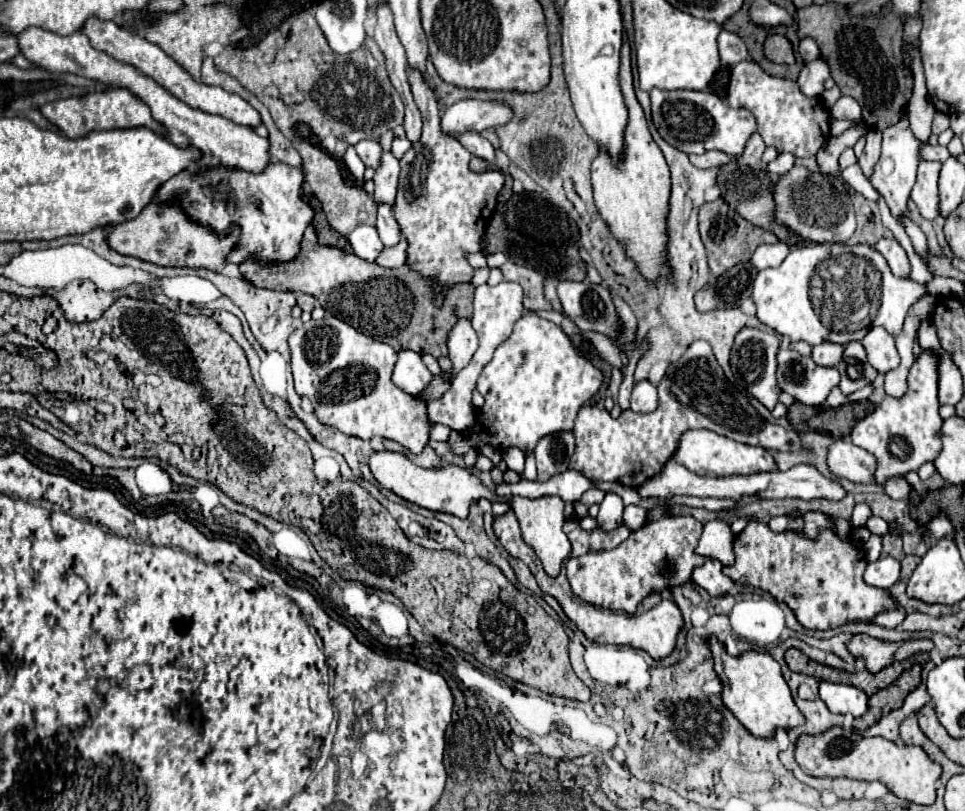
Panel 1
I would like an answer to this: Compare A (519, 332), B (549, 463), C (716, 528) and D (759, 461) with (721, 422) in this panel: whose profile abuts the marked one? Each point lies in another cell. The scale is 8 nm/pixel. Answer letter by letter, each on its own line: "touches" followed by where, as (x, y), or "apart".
A: touches (577, 414)
B: touches (574, 449)
C: apart
D: touches (721, 435)

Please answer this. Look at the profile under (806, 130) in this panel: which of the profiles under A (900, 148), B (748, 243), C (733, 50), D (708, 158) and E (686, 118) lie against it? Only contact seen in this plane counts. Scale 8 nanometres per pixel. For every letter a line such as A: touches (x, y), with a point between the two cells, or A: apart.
A: apart
B: apart
C: touches (739, 61)
D: apart
E: touches (745, 109)

